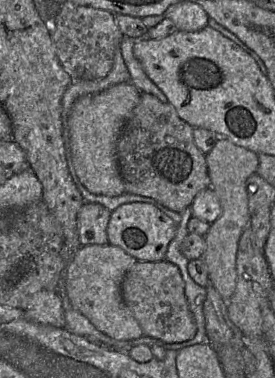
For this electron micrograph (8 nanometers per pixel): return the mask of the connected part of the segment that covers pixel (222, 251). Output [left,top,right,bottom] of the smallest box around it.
[202,136,258,300]

